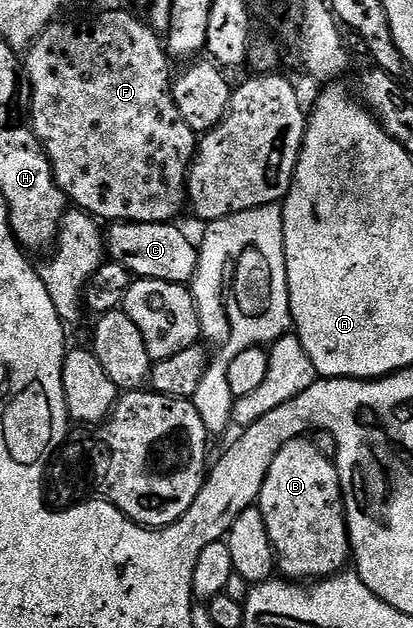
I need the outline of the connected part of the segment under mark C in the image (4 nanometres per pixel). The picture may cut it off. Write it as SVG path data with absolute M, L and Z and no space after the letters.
M117 222L112 225L113 229L107 232L107 256L110 261L125 267L134 277L143 280L162 280L163 282L175 282L176 284L188 285L197 272L198 245L193 244L176 228L176 223L164 224L130 224Z

